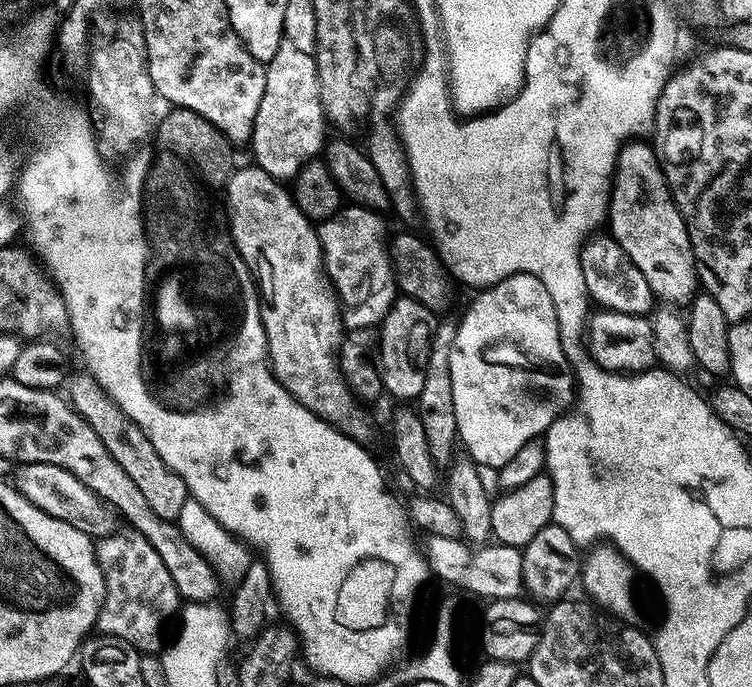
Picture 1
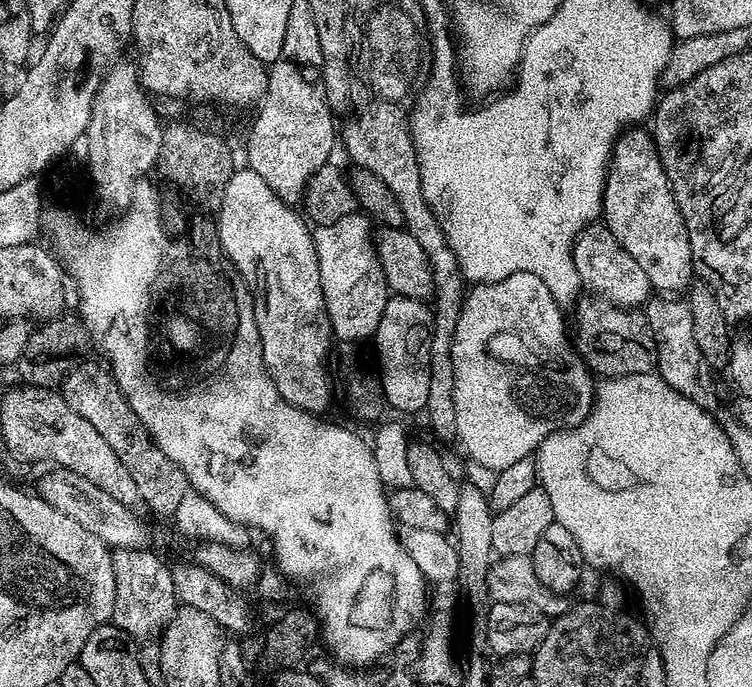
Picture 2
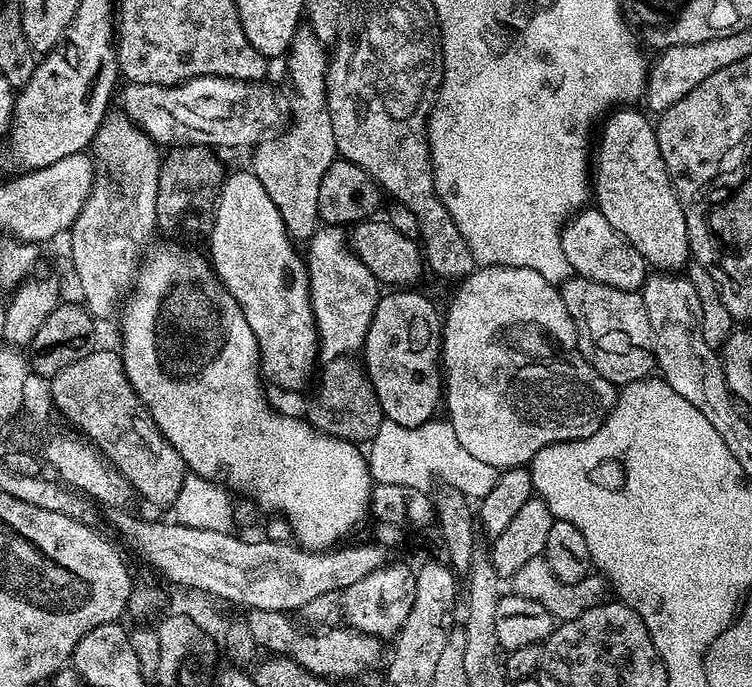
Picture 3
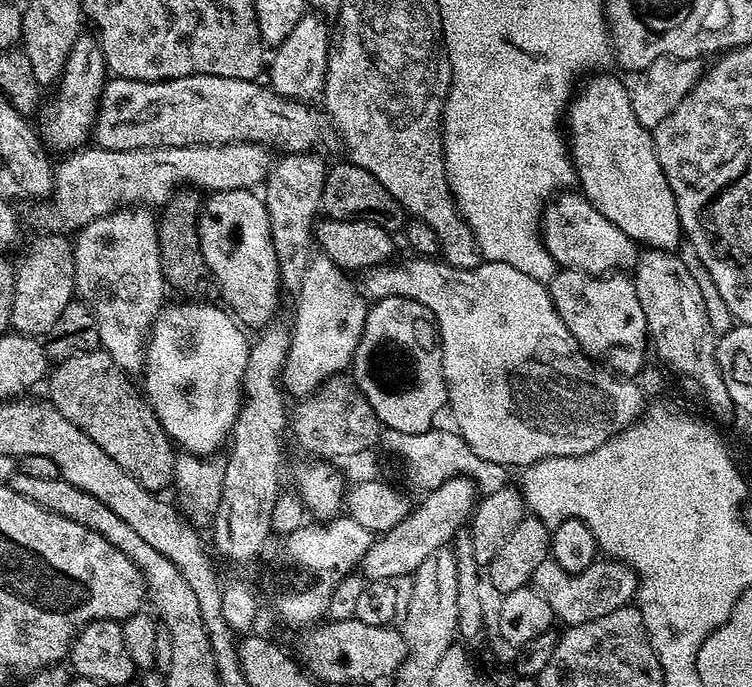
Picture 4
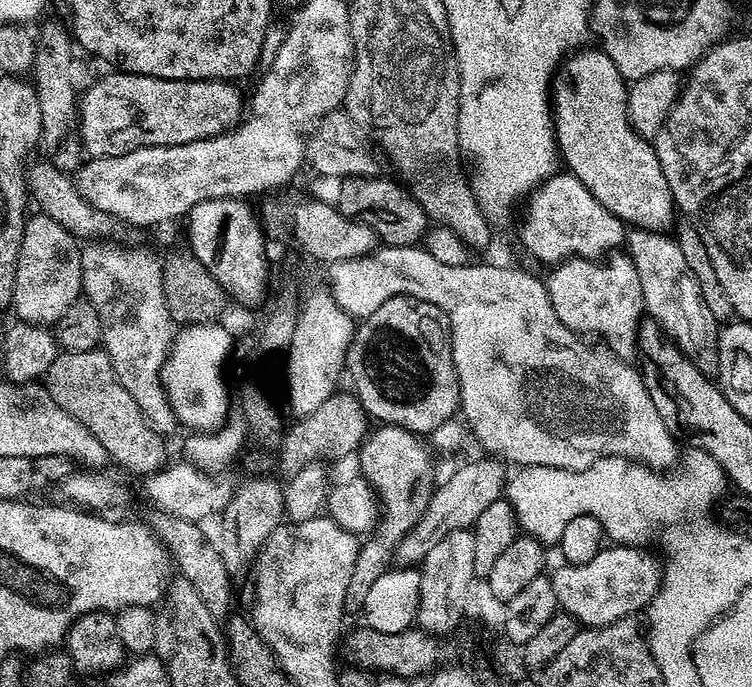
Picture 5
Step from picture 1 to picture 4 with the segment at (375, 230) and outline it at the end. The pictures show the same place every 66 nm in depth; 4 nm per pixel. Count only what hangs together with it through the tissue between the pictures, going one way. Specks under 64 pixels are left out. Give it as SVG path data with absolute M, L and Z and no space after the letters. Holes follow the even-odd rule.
M323 254L313 255L306 266L306 274L302 278L302 286L295 293L296 321L291 321L292 341L288 357L284 363L282 384L289 397L303 398L311 396L317 388L331 378L341 375L351 365L352 355L362 338L362 330L366 326L366 318L370 307L363 291L351 280L345 269L339 268L330 257Z

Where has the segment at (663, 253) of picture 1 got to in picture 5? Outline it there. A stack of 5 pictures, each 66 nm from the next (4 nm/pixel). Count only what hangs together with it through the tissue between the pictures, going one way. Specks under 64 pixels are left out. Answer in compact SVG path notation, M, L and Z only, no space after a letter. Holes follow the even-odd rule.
M593 46L581 47L579 50L571 53L561 63L555 77L554 87L550 92L550 103L552 105L552 119L554 121L554 127L556 130L556 146L559 155L562 157L562 164L564 164L571 175L578 178L578 182L582 182L582 186L586 186L586 190L590 190L590 194L594 194L594 198L598 198L598 202L602 202L602 206L606 206L606 210L610 210L610 214L614 214L619 220L623 220L625 225L632 228L645 228L651 232L664 232L671 229L672 224L672 212L677 211L676 203L672 200L670 194L670 182L666 182L666 174L662 174L662 166L658 162L658 154L656 153L653 141L651 139L645 139L636 132L634 126L631 124L631 120L627 114L627 96L629 85L626 83L622 74L618 74L618 70L614 66L614 62L610 62L610 58L599 47Z

